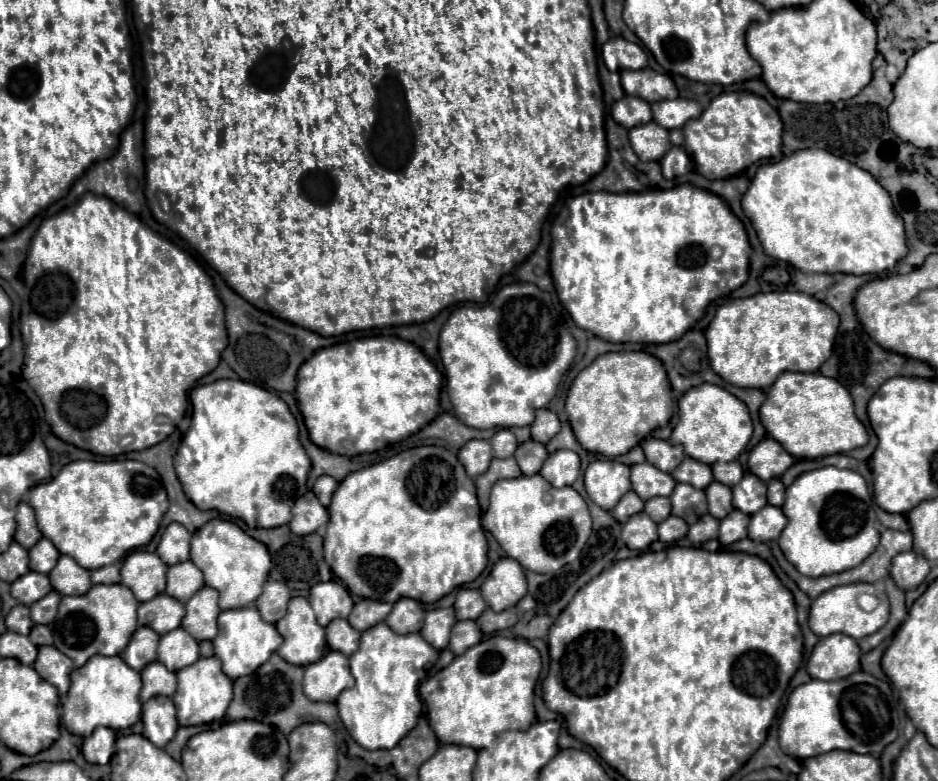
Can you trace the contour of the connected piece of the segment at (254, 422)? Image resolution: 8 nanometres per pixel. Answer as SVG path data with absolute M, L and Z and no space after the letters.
M216 380L212 384L202 384L202 386L196 386L192 392L190 392L190 400L192 400L192 424L190 424L190 430L186 432L184 436L184 442L180 442L180 448L174 456L174 468L176 468L176 474L178 474L178 480L184 488L184 494L188 496L188 500L198 506L200 510L218 510L226 516L232 516L232 518L240 518L244 520L250 528L276 528L276 526L284 526L290 522L290 508L294 504L294 500L298 496L302 496L302 492L308 490L306 486L306 480L308 480L308 472L310 472L310 458L308 454L304 452L300 440L298 440L298 422L296 418L292 416L292 412L288 410L286 402L282 398L278 398L276 394L260 388L260 386L254 386L250 382L244 382L244 380Z

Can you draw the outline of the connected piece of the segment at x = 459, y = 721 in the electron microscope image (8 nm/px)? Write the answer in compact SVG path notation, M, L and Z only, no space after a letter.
M495 634L474 648L468 648L462 656L456 656L450 666L436 676L420 684L420 696L424 698L430 726L436 724L436 736L442 744L466 744L474 750L488 748L498 734L506 730L526 730L536 722L534 712L534 686L542 670L540 652L522 638L504 638Z

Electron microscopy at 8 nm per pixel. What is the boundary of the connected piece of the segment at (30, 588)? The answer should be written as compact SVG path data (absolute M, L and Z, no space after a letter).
M28 572L26 576L20 576L16 582L12 582L12 596L26 606L38 602L50 590L52 590L52 584L48 576L40 572Z

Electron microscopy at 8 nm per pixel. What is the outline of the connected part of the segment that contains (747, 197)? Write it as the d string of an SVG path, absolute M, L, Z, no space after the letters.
M796 150L776 164L762 164L742 196L742 210L758 234L764 254L784 260L802 272L878 274L894 270L896 262L906 256L904 224L894 212L888 190L870 172L828 150Z

